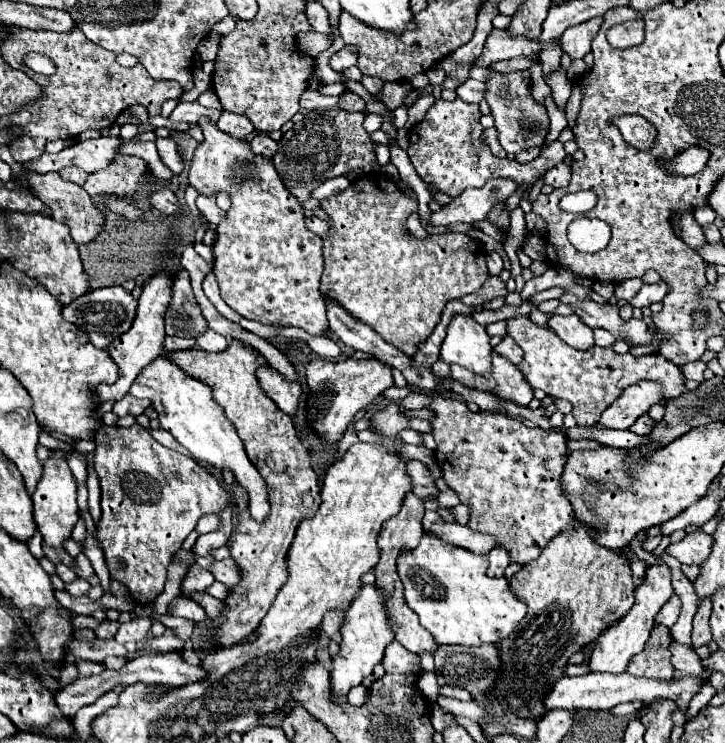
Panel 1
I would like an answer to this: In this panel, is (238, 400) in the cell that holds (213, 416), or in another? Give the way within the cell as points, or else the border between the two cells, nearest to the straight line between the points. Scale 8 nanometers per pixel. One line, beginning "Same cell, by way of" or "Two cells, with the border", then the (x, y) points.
Two cells, with the border (197, 380), (201, 381), (201, 383), (206, 383), (212, 389), (215, 401), (223, 408), (224, 414), (237, 430), (237, 435), (243, 441), (243, 445)

